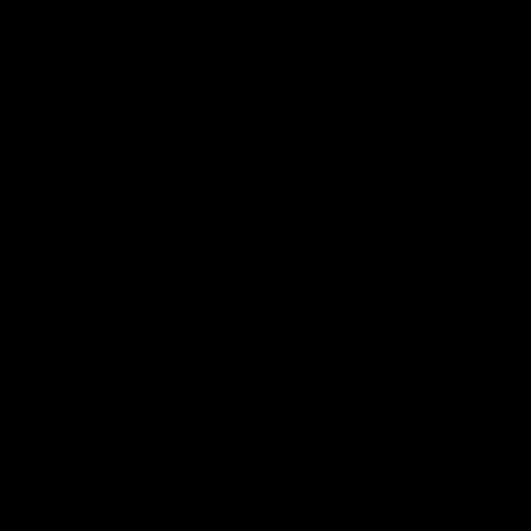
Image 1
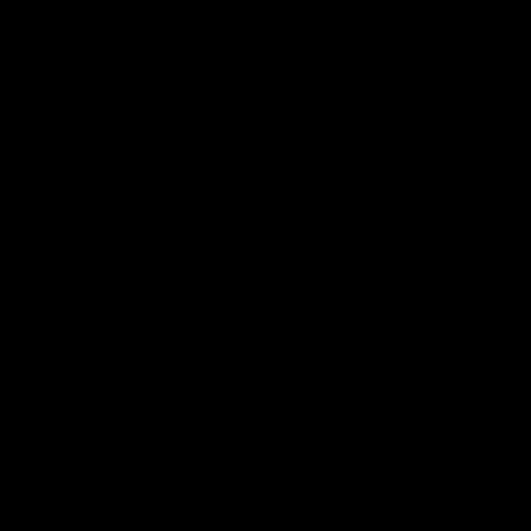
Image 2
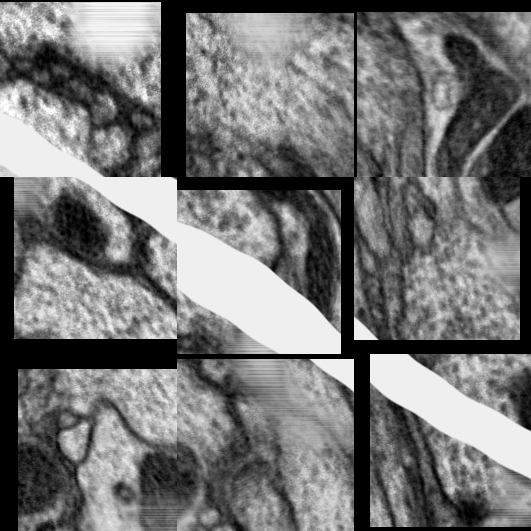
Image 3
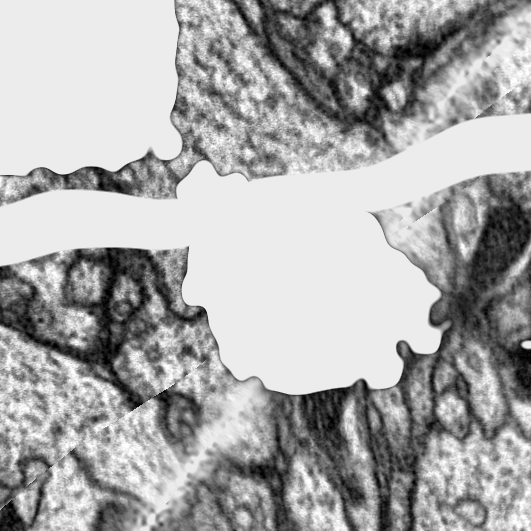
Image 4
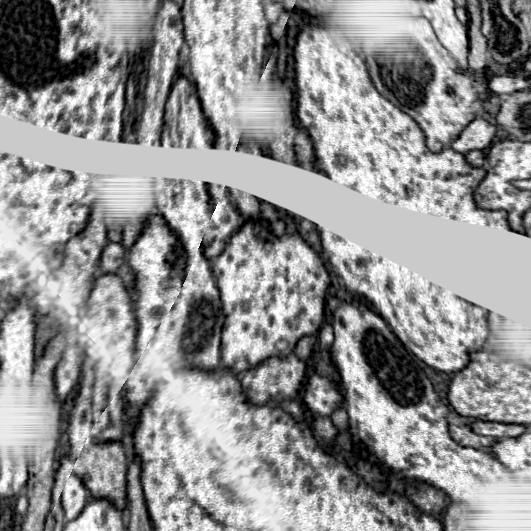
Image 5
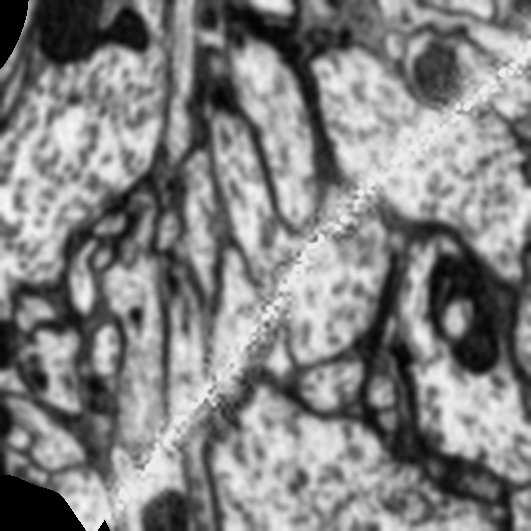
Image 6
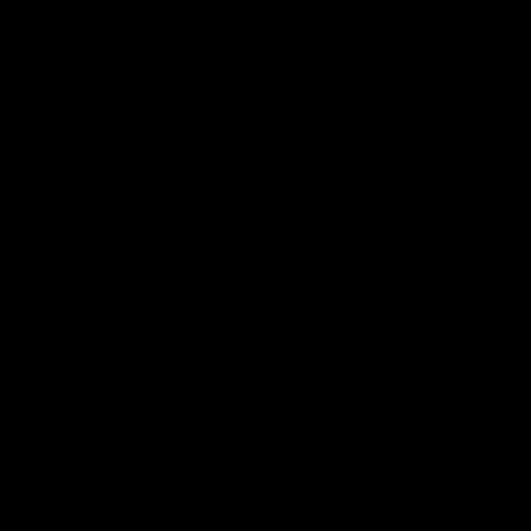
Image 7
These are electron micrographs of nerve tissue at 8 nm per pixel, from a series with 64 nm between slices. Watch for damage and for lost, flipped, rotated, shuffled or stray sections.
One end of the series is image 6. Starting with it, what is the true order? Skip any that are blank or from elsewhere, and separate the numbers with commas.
6, 5, 3, 4

